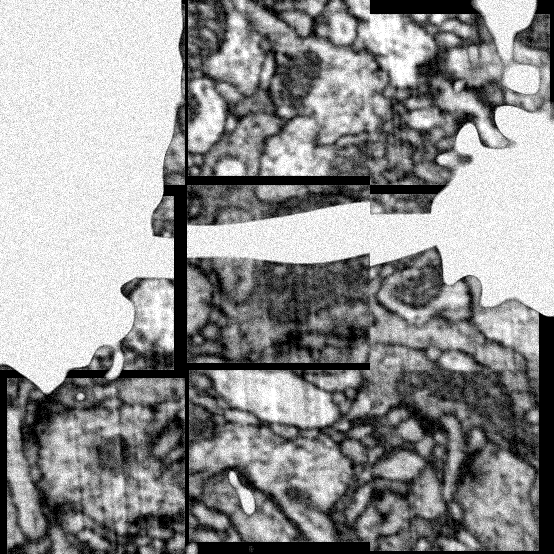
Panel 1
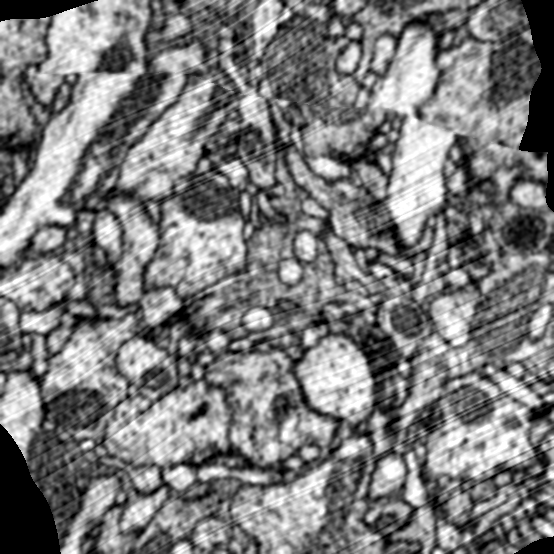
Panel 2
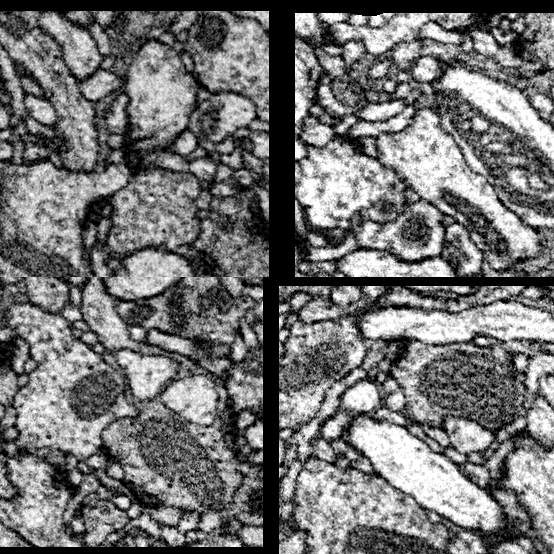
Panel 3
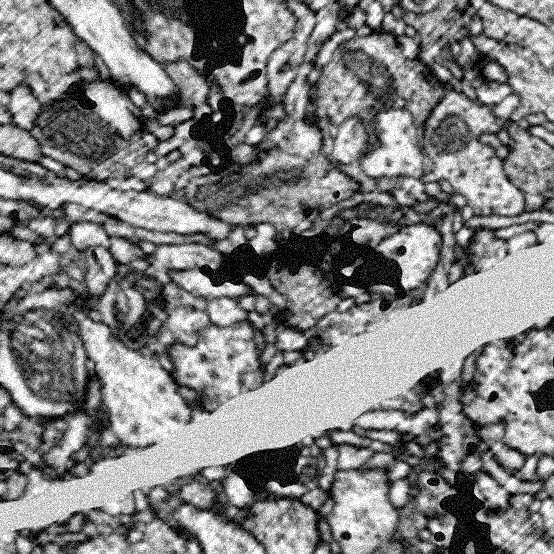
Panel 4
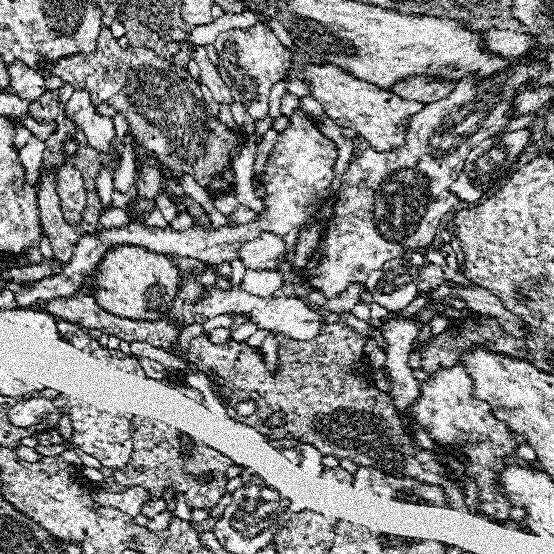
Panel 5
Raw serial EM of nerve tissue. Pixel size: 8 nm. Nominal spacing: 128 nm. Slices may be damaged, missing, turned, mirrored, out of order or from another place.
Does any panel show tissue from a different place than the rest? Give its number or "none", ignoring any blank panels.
none

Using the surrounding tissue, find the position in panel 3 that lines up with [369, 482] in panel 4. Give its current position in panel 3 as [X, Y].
[157, 109]

